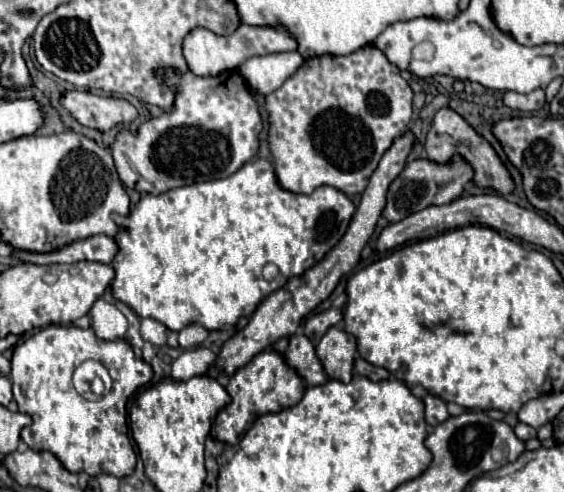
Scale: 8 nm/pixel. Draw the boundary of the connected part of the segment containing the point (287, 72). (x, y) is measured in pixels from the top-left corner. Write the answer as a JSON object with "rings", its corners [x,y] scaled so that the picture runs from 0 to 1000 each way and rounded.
{"rings":[[[496,106],[472,114],[447,114],[436,122],[422,146],[436,159],[440,175],[454,191],[479,191],[496,179],[507,159],[514,159],[532,134],[539,118],[528,106]]]}

